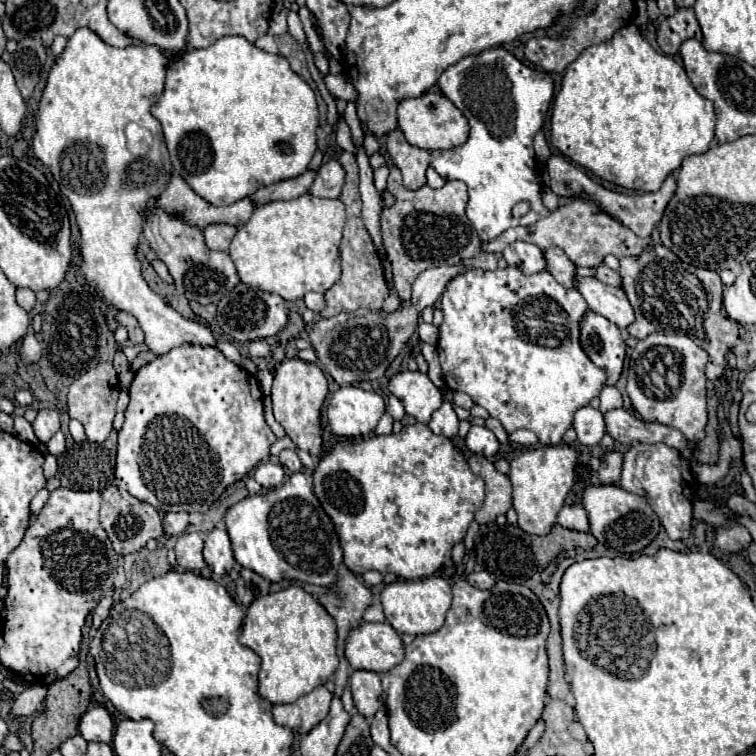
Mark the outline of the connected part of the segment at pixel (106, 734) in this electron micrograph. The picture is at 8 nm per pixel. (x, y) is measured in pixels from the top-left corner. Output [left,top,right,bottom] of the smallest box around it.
[79,706,115,744]

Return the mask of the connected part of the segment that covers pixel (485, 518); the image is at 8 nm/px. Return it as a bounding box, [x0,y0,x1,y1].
[469,456,511,524]

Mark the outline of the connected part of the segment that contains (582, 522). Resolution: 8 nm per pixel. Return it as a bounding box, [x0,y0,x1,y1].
[557,504,589,532]

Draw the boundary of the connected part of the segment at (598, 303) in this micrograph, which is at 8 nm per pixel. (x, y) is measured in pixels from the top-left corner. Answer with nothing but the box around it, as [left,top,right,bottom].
[577,276,635,330]

